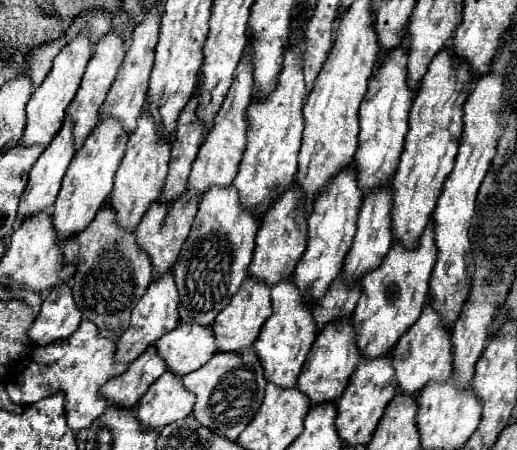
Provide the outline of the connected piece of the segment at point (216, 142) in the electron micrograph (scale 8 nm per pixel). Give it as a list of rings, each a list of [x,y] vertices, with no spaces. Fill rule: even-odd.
[[[251,44],[245,46],[243,50],[243,58],[239,62],[239,66],[235,68],[235,76],[233,76],[233,84],[225,96],[225,102],[221,104],[215,122],[209,130],[209,134],[205,136],[199,154],[193,162],[191,174],[189,174],[189,186],[187,186],[187,198],[195,196],[195,194],[203,194],[209,186],[229,186],[237,174],[243,150],[245,150],[245,132],[247,132],[247,122],[245,122],[245,110],[253,100],[253,62],[251,62]]]

